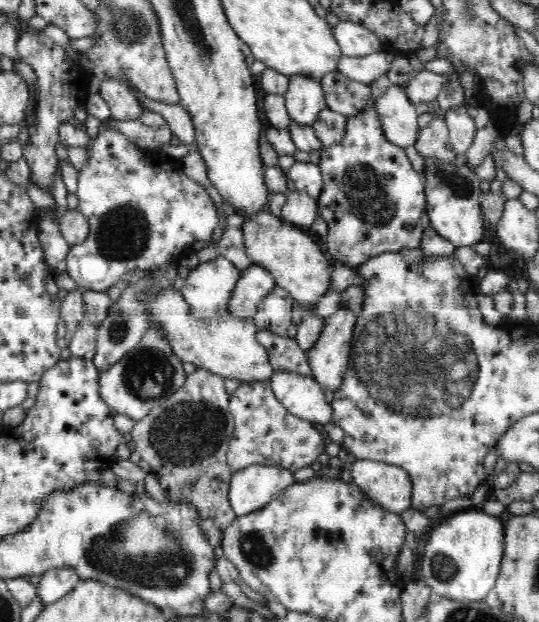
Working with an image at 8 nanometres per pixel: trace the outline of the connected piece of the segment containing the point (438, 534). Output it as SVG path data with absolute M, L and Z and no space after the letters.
M479 508L456 512L439 519L426 539L421 581L430 587L434 596L460 602L481 602L496 586L504 558L504 518L493 517Z

